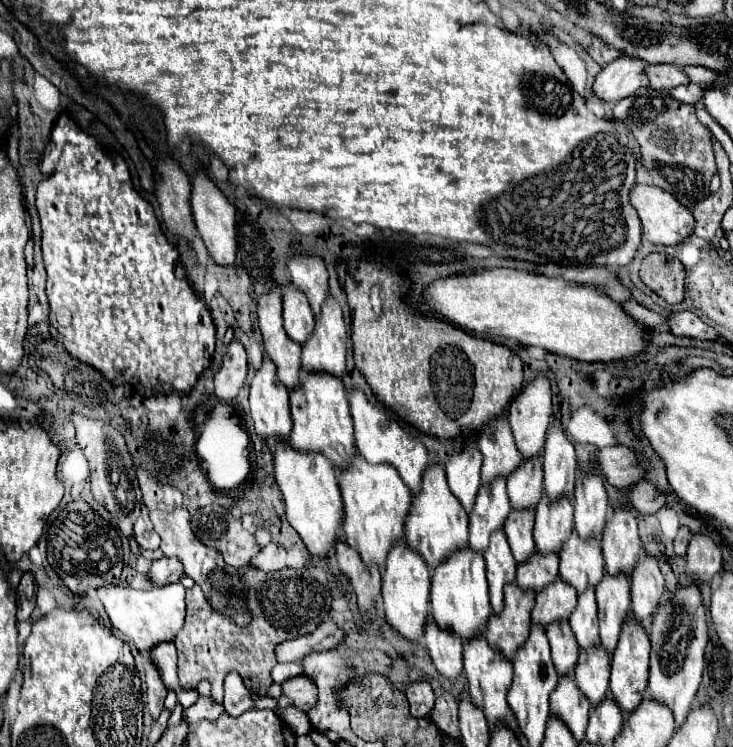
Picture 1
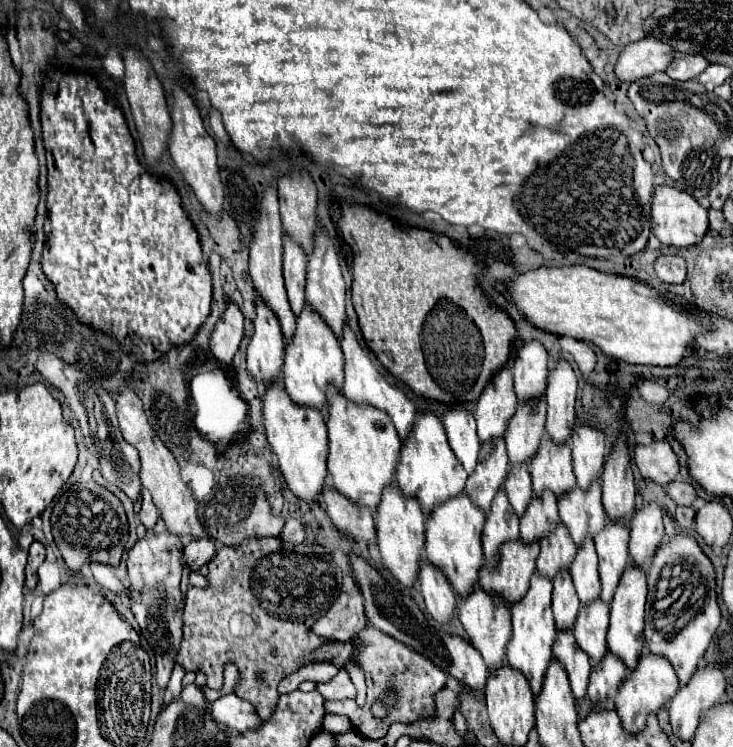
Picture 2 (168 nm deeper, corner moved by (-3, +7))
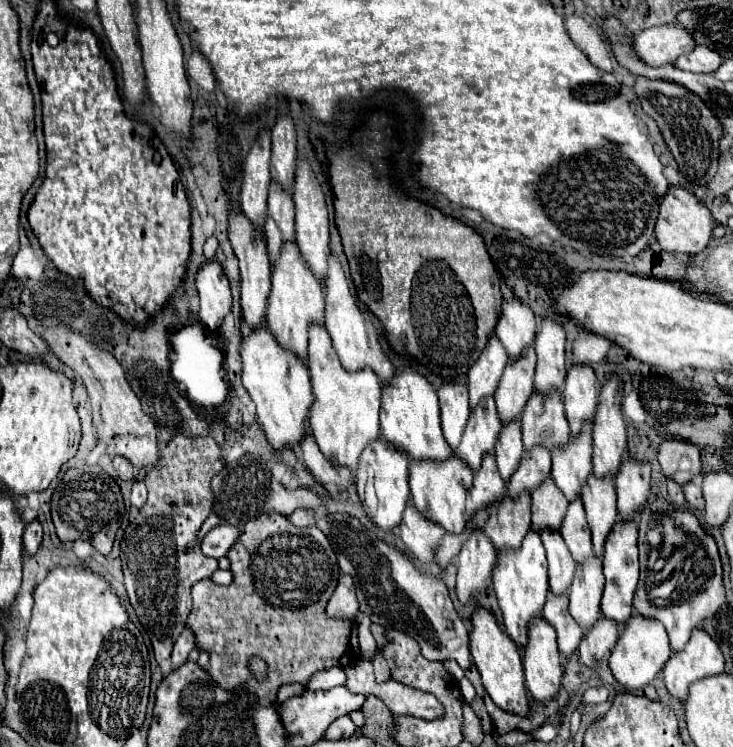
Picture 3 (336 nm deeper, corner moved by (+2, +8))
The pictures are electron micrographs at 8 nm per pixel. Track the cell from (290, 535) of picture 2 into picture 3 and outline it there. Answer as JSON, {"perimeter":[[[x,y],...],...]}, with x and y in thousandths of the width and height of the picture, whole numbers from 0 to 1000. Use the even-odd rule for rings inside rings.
{"perimeter":[[[405,681],[405,684],[397,687],[394,692],[397,692],[397,697],[400,697],[402,703],[408,703],[408,705],[419,705],[422,697],[427,695],[427,689],[430,689],[427,681]]]}

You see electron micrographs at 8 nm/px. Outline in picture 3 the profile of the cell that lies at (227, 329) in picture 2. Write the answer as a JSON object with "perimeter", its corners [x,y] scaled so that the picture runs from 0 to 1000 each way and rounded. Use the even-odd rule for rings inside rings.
{"perimeter":[[[293,347],[280,349],[266,371],[266,384],[271,395],[271,424],[282,440],[299,440],[310,416],[315,414],[312,376],[304,365],[302,352]]]}

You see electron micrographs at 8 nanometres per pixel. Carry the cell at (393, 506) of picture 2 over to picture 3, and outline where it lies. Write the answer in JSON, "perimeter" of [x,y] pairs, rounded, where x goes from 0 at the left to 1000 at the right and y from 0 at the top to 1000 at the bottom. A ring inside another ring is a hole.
{"perimeter":[[[514,585],[512,590],[506,590],[506,596],[501,596],[501,601],[495,601],[492,606],[492,617],[498,617],[498,622],[506,625],[509,631],[509,647],[512,647],[512,657],[514,657],[514,684],[512,689],[506,689],[509,700],[514,705],[520,705],[523,711],[533,711],[547,700],[553,676],[558,671],[558,617],[553,606],[544,606],[544,601],[533,601],[520,585]]]}

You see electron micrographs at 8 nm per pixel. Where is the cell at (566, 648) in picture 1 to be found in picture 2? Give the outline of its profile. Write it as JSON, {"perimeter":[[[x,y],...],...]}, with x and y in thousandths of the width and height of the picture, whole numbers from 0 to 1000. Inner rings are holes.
{"perimeter":[[[775,766],[761,768],[756,779],[756,793],[753,793],[753,819],[756,819],[759,841],[780,843],[789,827],[789,814],[791,814],[791,806],[786,801],[778,768]]]}

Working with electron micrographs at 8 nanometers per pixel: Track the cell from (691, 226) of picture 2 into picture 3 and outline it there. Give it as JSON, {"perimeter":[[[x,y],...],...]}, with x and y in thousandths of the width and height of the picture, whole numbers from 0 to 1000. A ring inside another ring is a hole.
{"perimeter":[[[915,250],[899,277],[899,290],[894,299],[894,317],[905,336],[945,344],[967,328],[973,304],[975,304],[975,296],[962,272],[956,272],[943,256],[932,250]]]}

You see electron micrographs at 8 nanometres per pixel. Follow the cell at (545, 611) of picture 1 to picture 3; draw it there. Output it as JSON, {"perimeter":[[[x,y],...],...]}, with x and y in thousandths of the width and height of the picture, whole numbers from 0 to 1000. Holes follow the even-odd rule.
{"perimeter":[[[746,636],[746,644],[741,644],[741,649],[730,655],[730,660],[724,660],[724,668],[727,668],[724,705],[730,711],[738,711],[741,705],[763,708],[768,689],[774,684],[774,668],[768,665],[757,644],[752,644],[752,636]]]}

